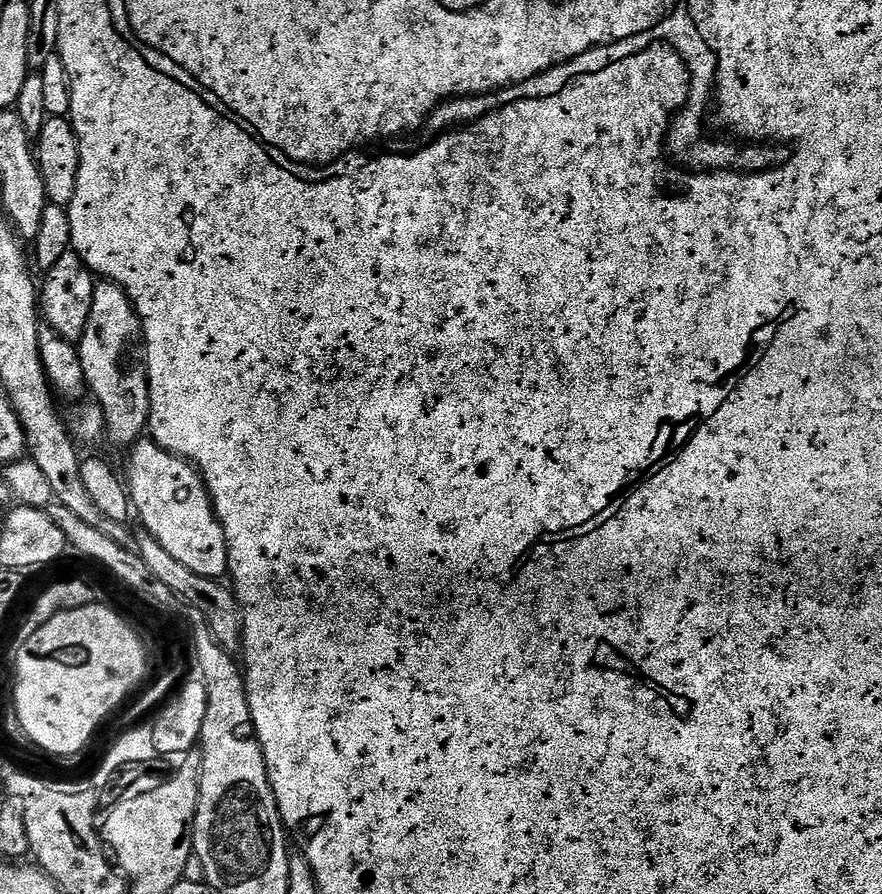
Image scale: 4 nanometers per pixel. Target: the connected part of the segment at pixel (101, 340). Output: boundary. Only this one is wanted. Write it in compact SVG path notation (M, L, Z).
M111 282L97 283L94 290L94 302L90 306L90 318L86 330L78 341L78 351L82 370L85 372L87 391L94 397L95 403L104 415L106 441L116 448L131 449L145 435L148 426L148 362L144 350L144 329L140 326L140 315L129 302L122 288Z

